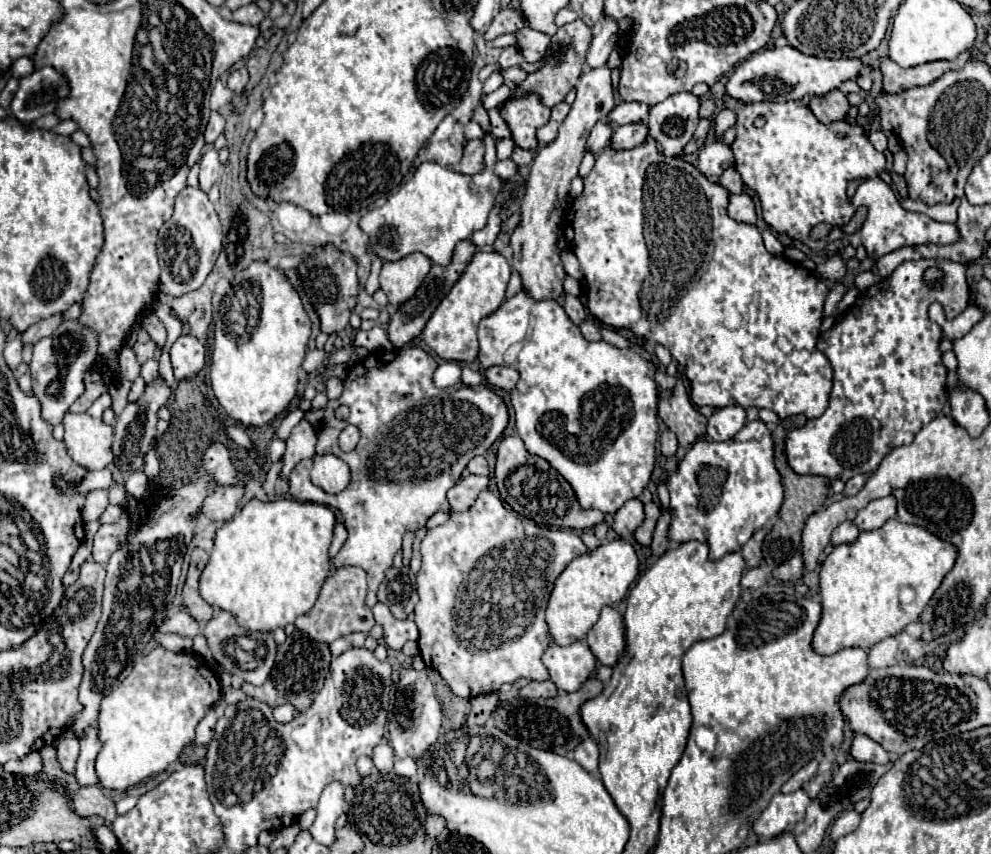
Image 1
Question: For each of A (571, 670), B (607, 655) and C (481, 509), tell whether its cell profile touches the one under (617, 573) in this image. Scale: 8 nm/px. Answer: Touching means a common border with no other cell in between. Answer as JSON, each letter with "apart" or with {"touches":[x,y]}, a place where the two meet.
{"A":{"touches":[567,644]},"B":{"touches":[597,619]},"C":{"touches":[552,588]}}

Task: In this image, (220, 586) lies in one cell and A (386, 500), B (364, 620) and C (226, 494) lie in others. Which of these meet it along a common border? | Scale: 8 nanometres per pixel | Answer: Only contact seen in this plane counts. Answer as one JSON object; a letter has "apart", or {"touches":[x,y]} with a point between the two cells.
{"A":{"touches":[313,502]},"B":{"touches":[314,602]},"C":{"touches":[232,516]}}

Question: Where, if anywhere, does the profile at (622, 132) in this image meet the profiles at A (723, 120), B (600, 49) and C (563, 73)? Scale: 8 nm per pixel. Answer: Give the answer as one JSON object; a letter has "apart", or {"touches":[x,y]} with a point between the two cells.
{"A":"apart","B":"apart","C":"apart"}

